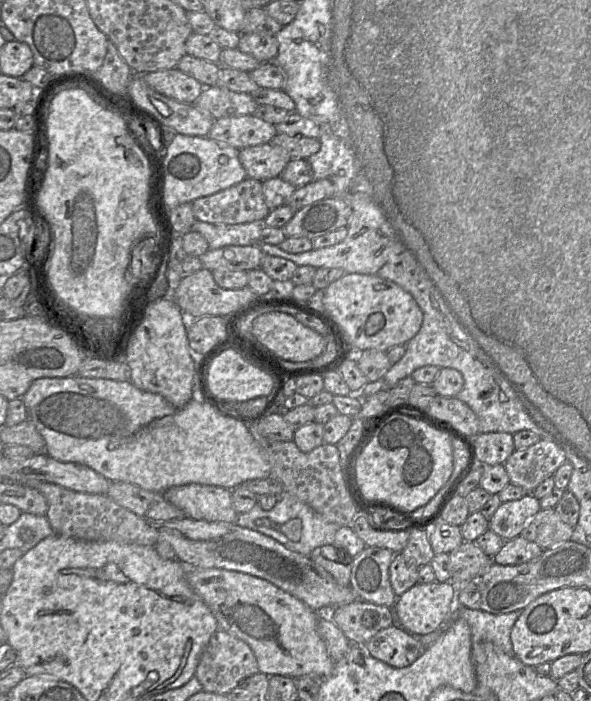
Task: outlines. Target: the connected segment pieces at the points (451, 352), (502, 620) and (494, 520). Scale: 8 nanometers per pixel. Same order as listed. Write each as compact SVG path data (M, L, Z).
M403 250L402 253L385 263L377 275L395 282L409 292L423 313L420 330L406 344L403 357L393 364L383 377L384 388L393 387L398 381L411 376L416 369L423 366L453 368L458 370L464 379L463 388L456 397L466 403L476 414L479 420L479 433L506 432L515 434L519 431L532 431L539 434L541 439L545 437L545 433L536 426L529 416L524 399L462 328L413 253Z
M455 606L453 616L447 626L457 617L464 618L471 630L472 643L492 642L497 648L508 655L514 655L511 642L512 628L522 611L507 614L492 614L483 610Z
M526 494L519 500L502 502L489 519L488 527L508 541L518 537L540 510L540 501L533 494Z

